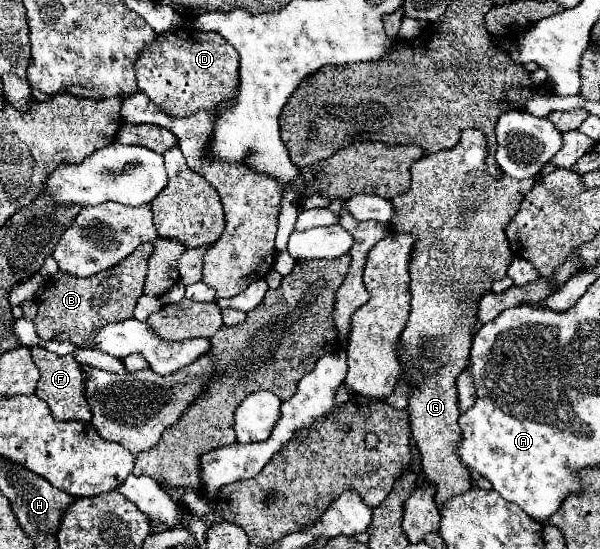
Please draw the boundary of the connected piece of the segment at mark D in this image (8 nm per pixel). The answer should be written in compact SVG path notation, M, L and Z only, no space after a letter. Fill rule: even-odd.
M196 29L162 33L158 43L146 47L134 63L138 91L146 93L160 111L174 117L186 117L202 109L206 111L234 97L238 83L238 59L238 51L234 51L234 47L218 33Z

